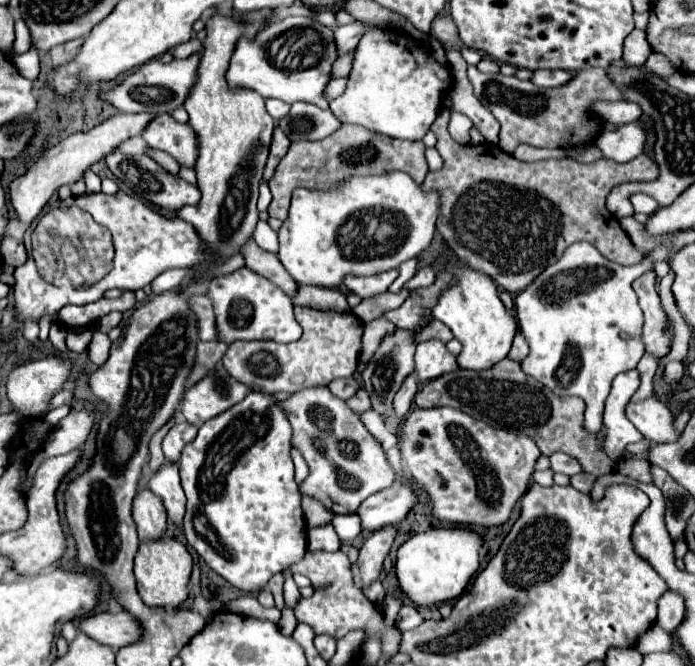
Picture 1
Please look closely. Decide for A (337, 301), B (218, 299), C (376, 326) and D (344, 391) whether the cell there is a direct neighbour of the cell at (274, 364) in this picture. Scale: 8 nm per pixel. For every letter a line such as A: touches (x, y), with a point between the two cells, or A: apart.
A: touches (322, 309)
B: touches (272, 339)
C: touches (361, 342)
D: touches (338, 378)

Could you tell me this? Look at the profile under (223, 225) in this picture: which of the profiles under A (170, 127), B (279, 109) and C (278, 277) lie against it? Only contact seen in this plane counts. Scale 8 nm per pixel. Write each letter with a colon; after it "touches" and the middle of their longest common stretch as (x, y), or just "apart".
A: touches (198, 143)
B: touches (269, 113)
C: touches (243, 244)

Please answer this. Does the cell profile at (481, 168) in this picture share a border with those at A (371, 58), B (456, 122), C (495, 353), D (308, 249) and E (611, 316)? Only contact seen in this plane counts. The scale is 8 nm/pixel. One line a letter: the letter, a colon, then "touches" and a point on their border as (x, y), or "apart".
A: touches (435, 118)
B: touches (450, 135)
C: touches (478, 272)
D: touches (438, 203)
E: touches (598, 252)

